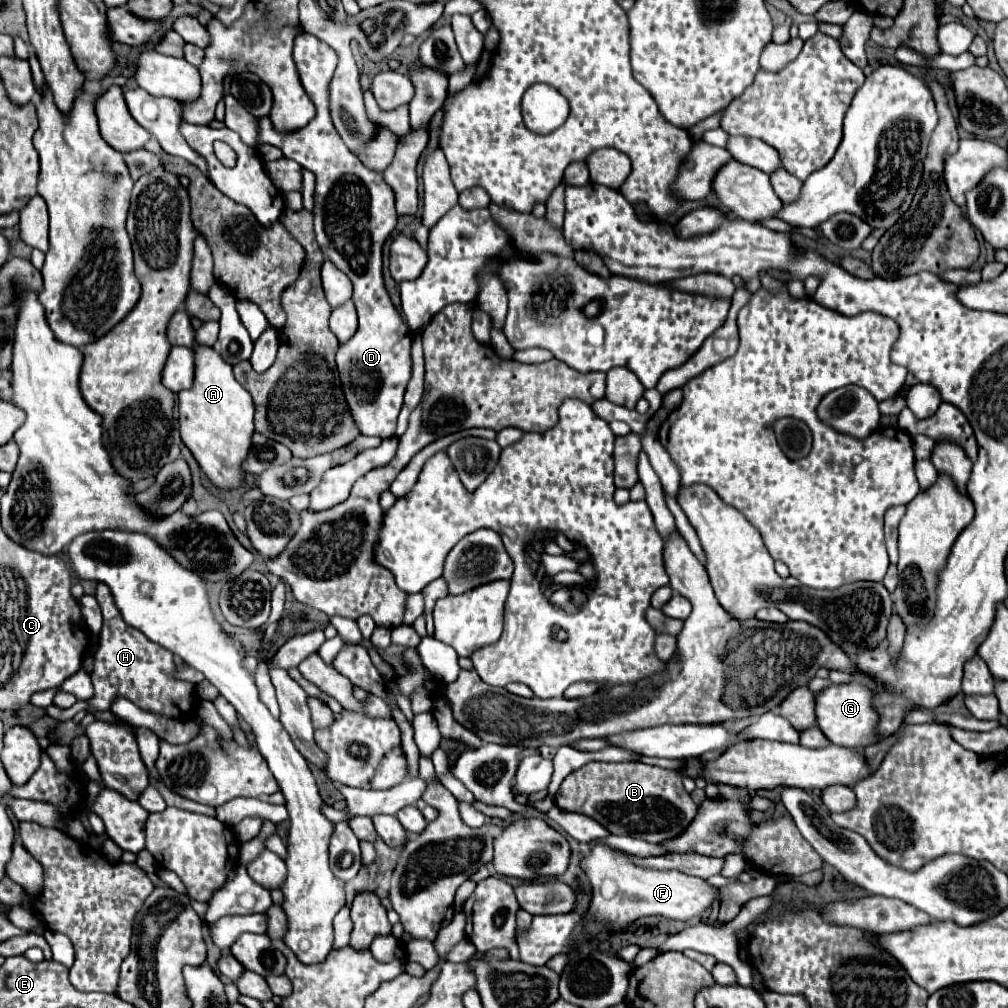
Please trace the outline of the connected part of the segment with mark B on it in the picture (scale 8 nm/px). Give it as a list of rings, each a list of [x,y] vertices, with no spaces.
[[[591,761],[567,775],[553,799],[559,809],[587,815],[613,835],[631,835],[647,843],[673,839],[673,835],[679,835],[697,813],[697,805],[685,791],[677,771],[641,761]]]

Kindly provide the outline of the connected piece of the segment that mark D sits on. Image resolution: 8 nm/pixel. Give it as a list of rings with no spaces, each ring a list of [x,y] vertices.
[[[299,33],[293,47],[293,61],[301,85],[313,101],[317,115],[305,129],[293,135],[275,133],[269,117],[261,119],[261,143],[279,147],[289,159],[297,161],[317,177],[315,189],[315,235],[323,255],[335,263],[353,283],[353,303],[359,315],[357,333],[337,351],[337,367],[343,381],[347,403],[357,419],[361,435],[377,435],[381,439],[393,437],[397,429],[397,415],[403,405],[403,393],[411,377],[411,331],[393,307],[381,273],[381,249],[385,239],[397,227],[395,197],[381,173],[367,169],[341,141],[329,113],[329,85],[339,63],[333,51],[321,39]]]

